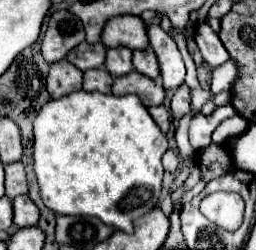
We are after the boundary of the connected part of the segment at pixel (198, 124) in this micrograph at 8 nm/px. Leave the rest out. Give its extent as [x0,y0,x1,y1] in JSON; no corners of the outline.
[190,105,236,151]

